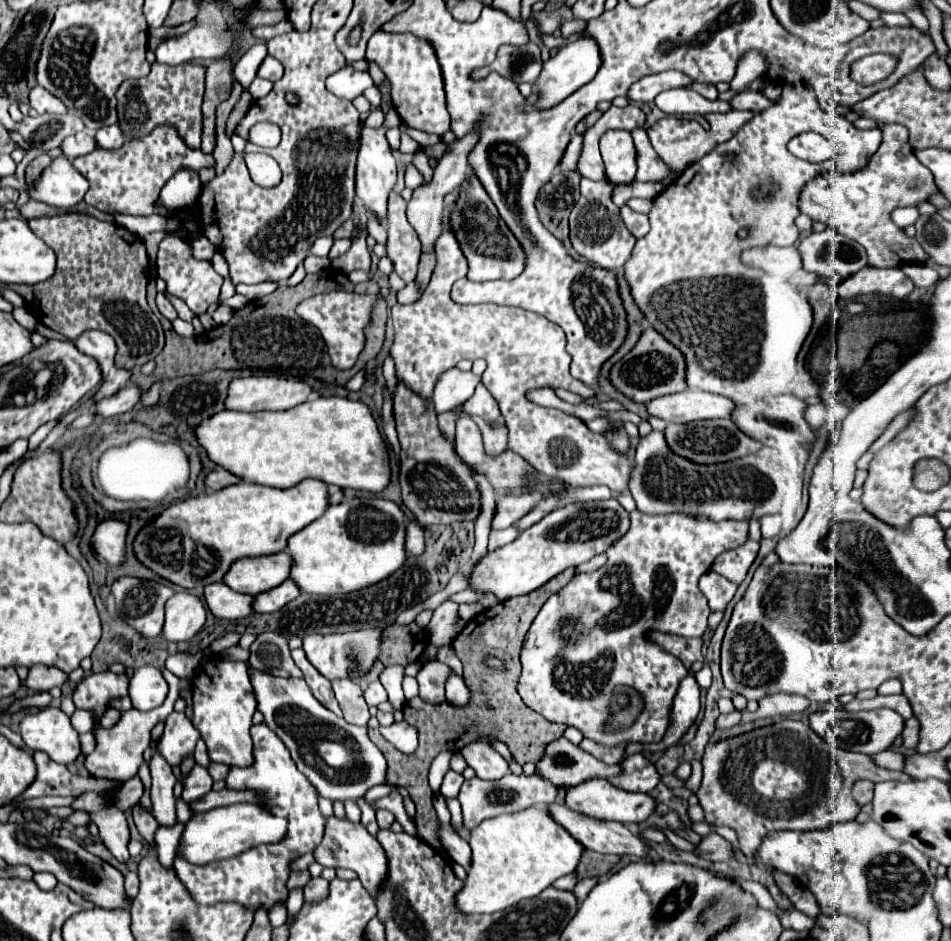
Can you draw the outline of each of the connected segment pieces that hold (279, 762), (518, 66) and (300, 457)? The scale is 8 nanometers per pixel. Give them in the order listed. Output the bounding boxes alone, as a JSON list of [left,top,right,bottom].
[[174,724,324,912],[490,42,542,82],[194,398,390,492]]

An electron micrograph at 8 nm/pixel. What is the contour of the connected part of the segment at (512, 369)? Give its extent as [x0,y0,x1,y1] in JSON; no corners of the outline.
[388,228,634,494]

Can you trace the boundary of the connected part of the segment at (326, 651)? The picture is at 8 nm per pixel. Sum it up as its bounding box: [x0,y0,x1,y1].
[304,628,384,680]

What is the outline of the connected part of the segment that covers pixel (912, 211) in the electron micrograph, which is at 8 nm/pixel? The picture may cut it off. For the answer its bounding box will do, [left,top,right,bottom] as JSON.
[891,207,920,229]

